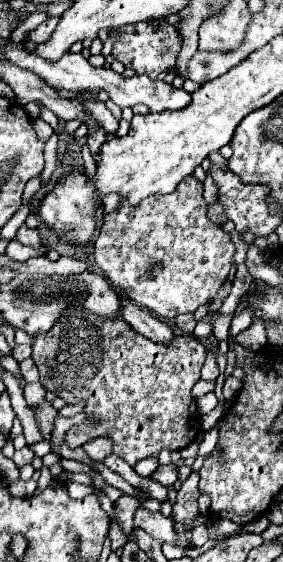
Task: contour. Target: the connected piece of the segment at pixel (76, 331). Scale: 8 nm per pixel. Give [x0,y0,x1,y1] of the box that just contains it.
[31,308,207,466]

